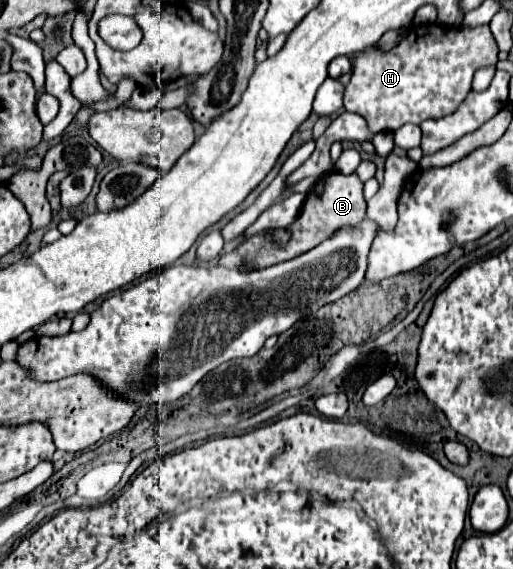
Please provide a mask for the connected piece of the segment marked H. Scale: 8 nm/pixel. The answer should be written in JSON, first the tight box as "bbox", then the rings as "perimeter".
{"bbox":[343,25,497,131],"perimeter":[[[413,25],[405,31],[399,45],[391,51],[381,51],[377,47],[365,49],[353,55],[351,79],[345,85],[343,105],[351,113],[361,113],[367,121],[369,131],[395,131],[405,123],[421,125],[425,119],[439,119],[443,115],[451,115],[459,101],[467,97],[471,91],[471,79],[477,69],[497,65],[497,43],[489,31],[489,25],[479,27],[457,27],[447,29],[443,25]]]}

